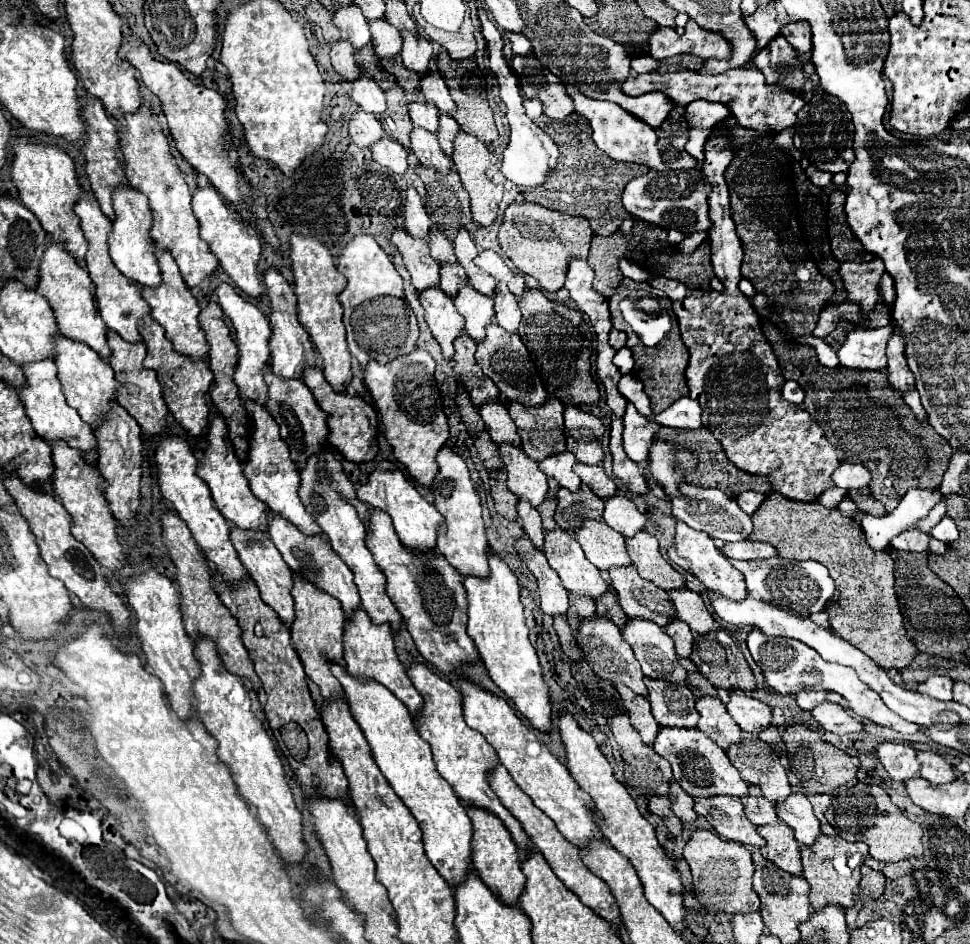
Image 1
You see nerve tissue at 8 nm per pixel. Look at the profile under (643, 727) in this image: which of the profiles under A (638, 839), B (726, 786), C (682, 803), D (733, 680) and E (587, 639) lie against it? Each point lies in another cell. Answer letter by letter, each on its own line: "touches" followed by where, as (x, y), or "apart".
A: apart
B: touches (656, 736)
C: apart
D: apart
E: touches (631, 689)

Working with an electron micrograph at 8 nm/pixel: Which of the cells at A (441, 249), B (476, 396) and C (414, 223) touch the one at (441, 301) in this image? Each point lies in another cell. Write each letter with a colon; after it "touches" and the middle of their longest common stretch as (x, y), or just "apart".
A: apart
B: touches (453, 345)
C: apart

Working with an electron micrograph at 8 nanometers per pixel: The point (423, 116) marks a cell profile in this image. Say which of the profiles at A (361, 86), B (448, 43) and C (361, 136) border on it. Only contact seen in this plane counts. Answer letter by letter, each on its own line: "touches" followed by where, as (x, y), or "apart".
A: apart
B: apart
C: apart

